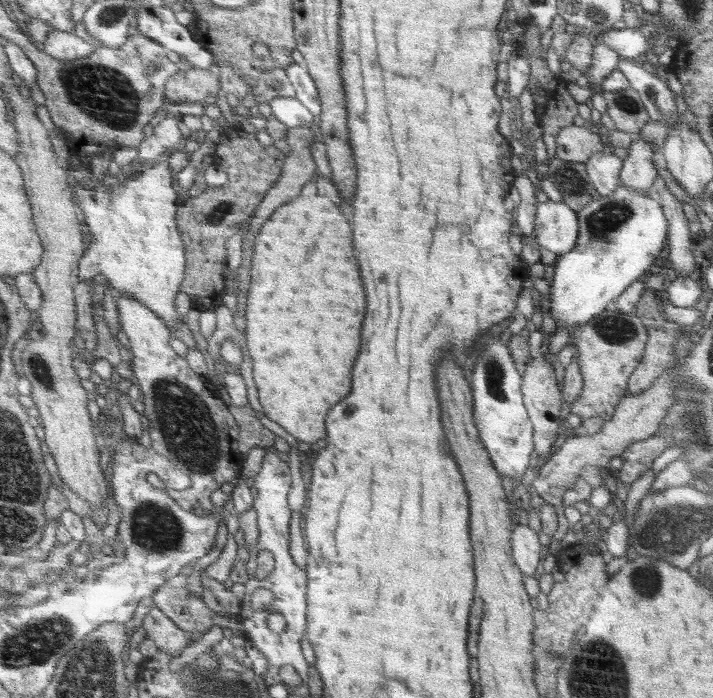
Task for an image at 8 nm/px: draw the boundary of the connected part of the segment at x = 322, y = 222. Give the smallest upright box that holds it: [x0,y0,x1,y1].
[246,195,366,443]

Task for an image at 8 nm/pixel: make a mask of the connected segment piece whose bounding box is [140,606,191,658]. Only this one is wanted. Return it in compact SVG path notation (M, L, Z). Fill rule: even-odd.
M152 606L140 624L145 628L147 636L154 641L157 648L176 658L189 646L188 633L178 628L158 607Z

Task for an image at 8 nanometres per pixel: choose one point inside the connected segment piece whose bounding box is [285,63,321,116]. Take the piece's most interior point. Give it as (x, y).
(305, 89)

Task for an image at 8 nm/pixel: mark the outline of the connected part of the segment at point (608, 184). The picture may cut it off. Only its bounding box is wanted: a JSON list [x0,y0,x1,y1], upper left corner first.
[585,152,623,196]

